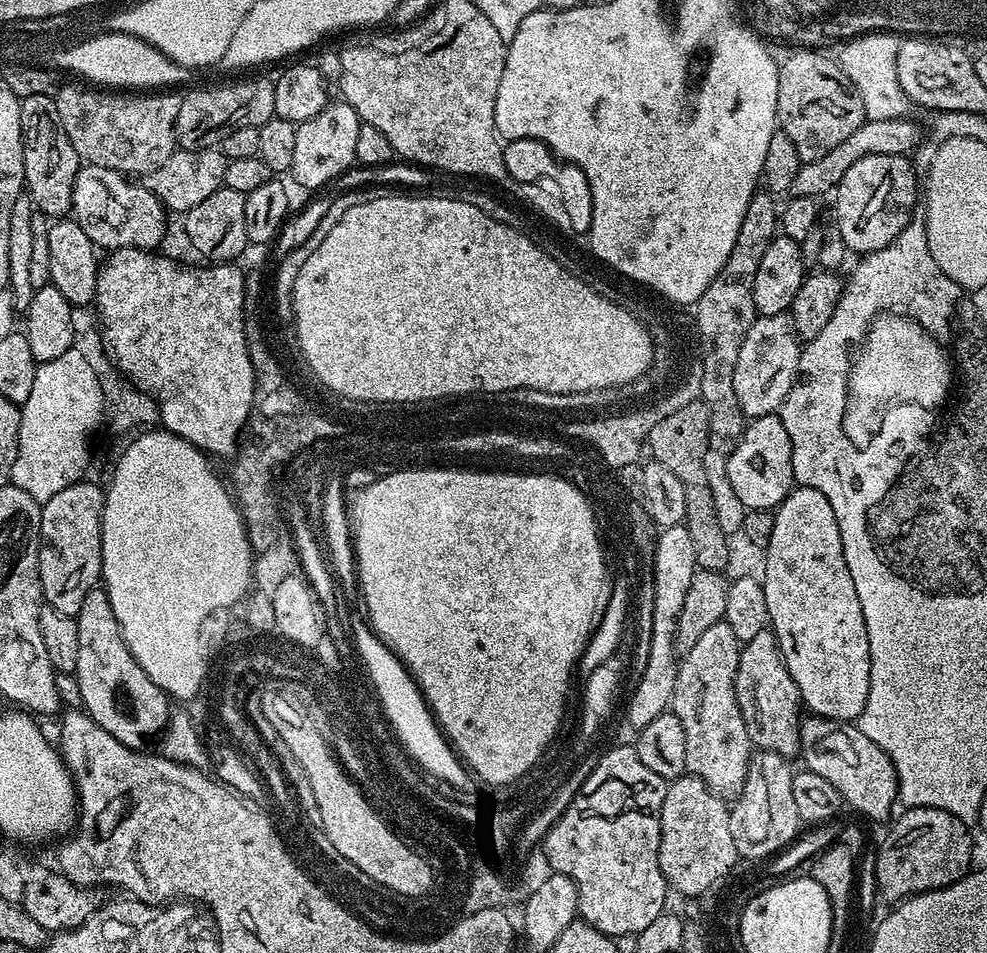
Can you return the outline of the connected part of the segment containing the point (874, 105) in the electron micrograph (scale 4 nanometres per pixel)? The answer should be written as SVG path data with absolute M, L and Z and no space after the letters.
M869 34L845 39L839 45L840 53L834 59L846 74L849 84L860 95L864 115L869 120L881 120L891 116L908 116L910 101L902 86L898 86L896 58L900 40L892 34Z

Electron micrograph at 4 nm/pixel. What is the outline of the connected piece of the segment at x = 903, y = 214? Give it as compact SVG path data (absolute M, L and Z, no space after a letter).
M870 154L858 158L858 162L842 174L834 189L834 228L849 253L867 254L890 246L914 219L915 212L912 211L918 208L918 180L916 184L916 172L908 159L907 155Z

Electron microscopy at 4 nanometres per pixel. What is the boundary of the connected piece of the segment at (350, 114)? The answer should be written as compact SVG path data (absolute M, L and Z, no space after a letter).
M330 102L314 118L296 125L294 162L291 179L294 178L304 188L320 188L331 180L336 180L348 167L356 164L356 146L361 118L349 104Z

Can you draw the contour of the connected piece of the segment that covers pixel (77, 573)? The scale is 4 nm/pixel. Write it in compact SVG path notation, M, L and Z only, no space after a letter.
M77 482L43 501L40 510L40 591L47 607L74 616L86 594L101 583L103 570L103 510L105 489Z

